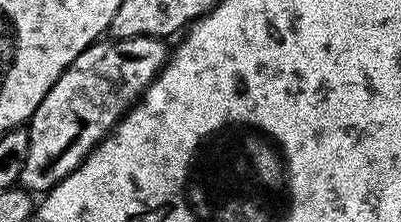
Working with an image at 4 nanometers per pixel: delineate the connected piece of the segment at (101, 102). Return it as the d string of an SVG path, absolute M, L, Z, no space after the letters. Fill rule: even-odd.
M144 37L144 38L131 38L119 40L98 40L93 45L86 48L82 54L75 56L73 63L62 72L59 80L55 80L53 87L47 92L47 96L43 96L43 100L39 104L39 108L35 108L32 118L27 123L29 131L29 139L31 140L31 148L27 148L27 164L21 173L20 185L30 192L48 192L52 190L55 184L59 184L71 172L75 172L75 168L79 168L79 164L91 151L113 131L114 126L141 101L141 95L144 94L146 88L157 79L157 73L165 67L166 62L169 61L171 53L170 47L165 47L166 44L160 37Z

